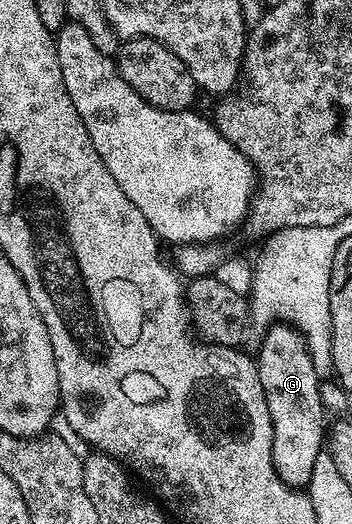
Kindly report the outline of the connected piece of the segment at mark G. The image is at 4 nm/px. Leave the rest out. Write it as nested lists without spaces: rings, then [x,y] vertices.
[[[278,322],[264,329],[261,349],[255,355],[259,382],[263,382],[263,394],[267,398],[267,410],[273,423],[273,465],[287,486],[298,490],[304,489],[311,478],[311,470],[315,470],[315,458],[323,451],[327,440],[327,424],[324,424],[327,409],[321,399],[322,381],[315,374],[313,359],[305,339],[291,324]]]

